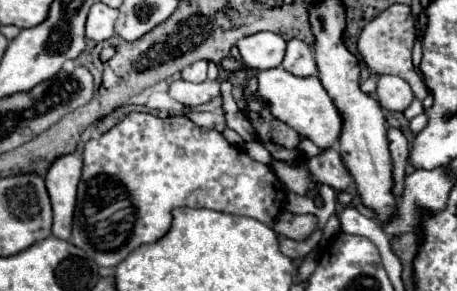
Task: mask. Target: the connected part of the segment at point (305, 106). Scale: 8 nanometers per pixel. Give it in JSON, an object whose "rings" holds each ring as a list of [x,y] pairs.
{"rings":[[[284,68],[250,70],[248,76],[254,76],[258,80],[256,98],[270,108],[274,118],[278,118],[284,124],[288,124],[290,128],[294,128],[300,136],[310,138],[318,148],[334,146],[334,142],[338,140],[338,134],[342,130],[342,118],[318,78],[314,78],[314,76],[298,78],[290,72],[286,72]]]}

